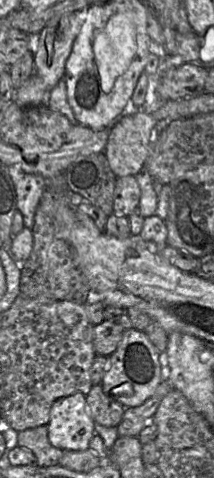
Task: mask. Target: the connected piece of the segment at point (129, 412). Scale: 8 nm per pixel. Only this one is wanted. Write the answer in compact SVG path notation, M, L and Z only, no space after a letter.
M164 379L158 385L155 393L142 405L127 408L117 426L120 437L138 437L147 420L152 419L162 399L171 391L172 385Z

